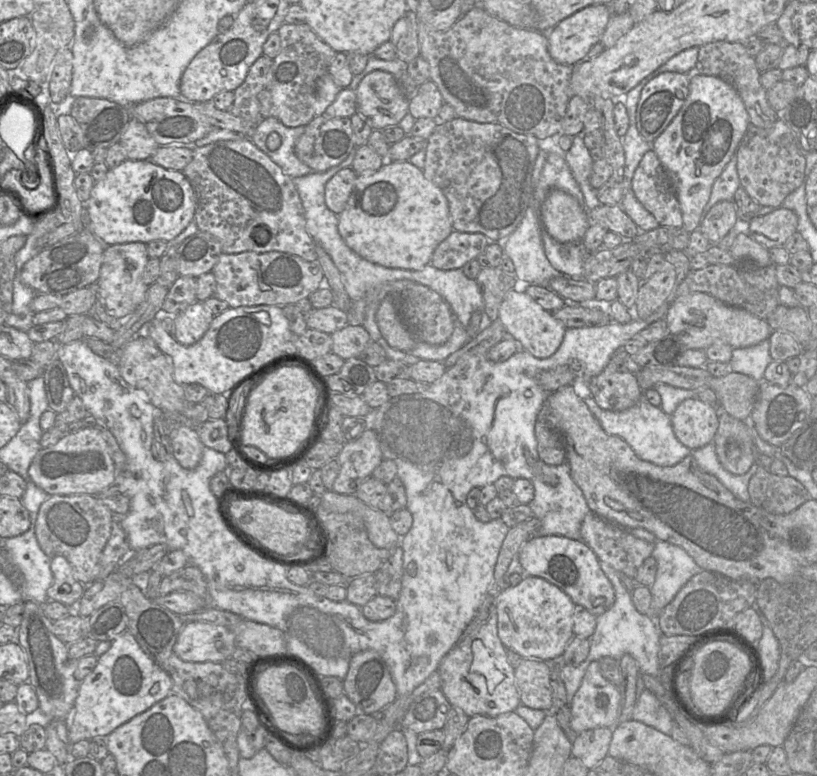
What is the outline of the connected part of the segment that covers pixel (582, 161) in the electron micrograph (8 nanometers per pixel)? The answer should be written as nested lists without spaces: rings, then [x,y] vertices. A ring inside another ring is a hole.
[[[583,134],[574,136],[565,160],[583,193],[585,208],[589,211],[601,205],[597,198],[598,189],[594,189],[590,184],[593,160],[584,144]]]

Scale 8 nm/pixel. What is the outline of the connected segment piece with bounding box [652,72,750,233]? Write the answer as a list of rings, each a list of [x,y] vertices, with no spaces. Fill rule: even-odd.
[[[696,72],[691,74],[689,95],[685,103],[668,127],[652,143],[652,150],[672,180],[681,208],[683,227],[689,233],[699,229],[701,215],[710,199],[713,183],[735,154],[750,126],[744,103],[732,85],[716,76]]]

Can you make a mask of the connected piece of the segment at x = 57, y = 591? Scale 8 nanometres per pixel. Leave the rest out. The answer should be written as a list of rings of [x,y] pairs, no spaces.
[[[63,556],[51,558],[53,583],[47,590],[49,601],[56,601],[74,609],[82,597],[85,587],[75,579],[72,566]]]

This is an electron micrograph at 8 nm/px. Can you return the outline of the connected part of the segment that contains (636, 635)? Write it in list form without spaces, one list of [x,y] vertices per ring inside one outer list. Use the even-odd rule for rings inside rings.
[[[605,563],[599,564],[614,588],[615,601],[609,610],[597,617],[596,628],[590,638],[588,657],[579,666],[560,665],[560,673],[566,689],[567,701],[570,706],[575,693],[582,683],[589,664],[593,661],[599,661],[604,657],[612,657],[616,660],[620,660],[623,655],[629,654],[636,660],[640,673],[659,677],[661,670],[658,653],[662,633],[660,628],[657,628],[647,615],[637,611],[632,600],[632,591],[637,585],[636,582],[634,579],[622,573],[619,573],[619,577],[617,577],[615,571],[609,565]]]

